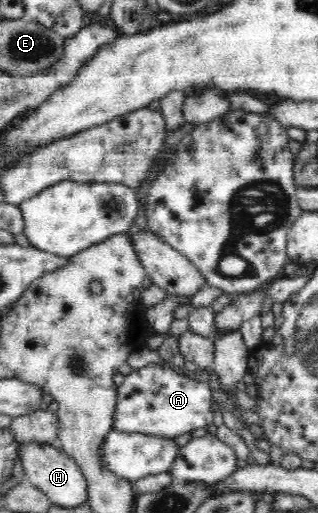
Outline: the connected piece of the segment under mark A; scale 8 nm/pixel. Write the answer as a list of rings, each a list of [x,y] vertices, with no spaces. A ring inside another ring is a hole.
[[[149,364],[143,368],[132,368],[118,386],[117,413],[114,429],[127,433],[174,438],[199,427],[213,423],[211,398],[213,390],[207,382],[199,382],[188,375],[181,375],[169,366]]]

